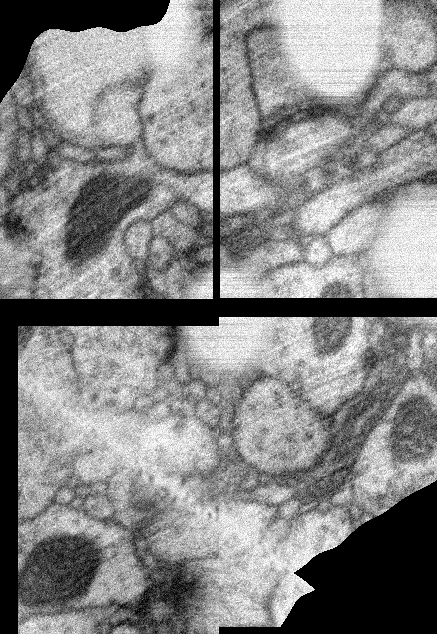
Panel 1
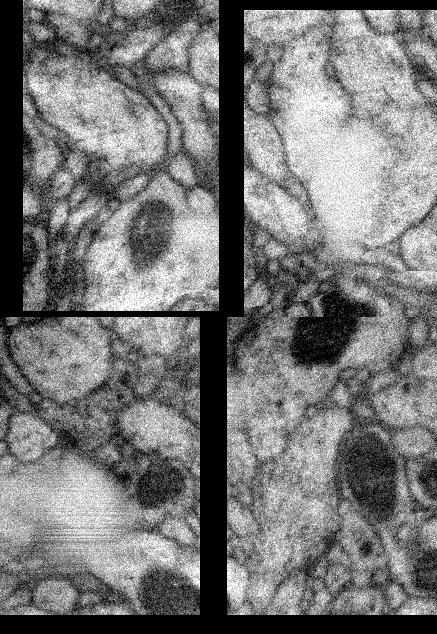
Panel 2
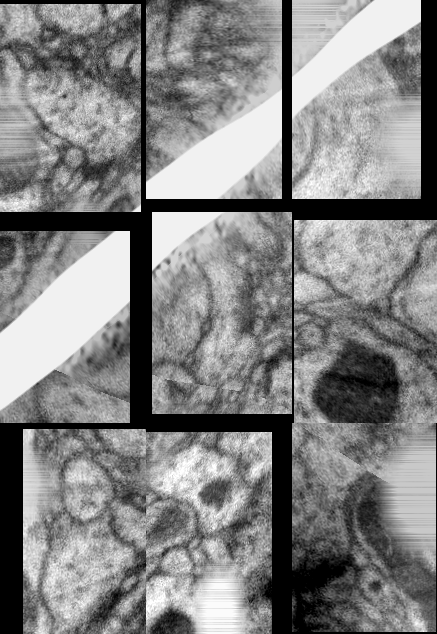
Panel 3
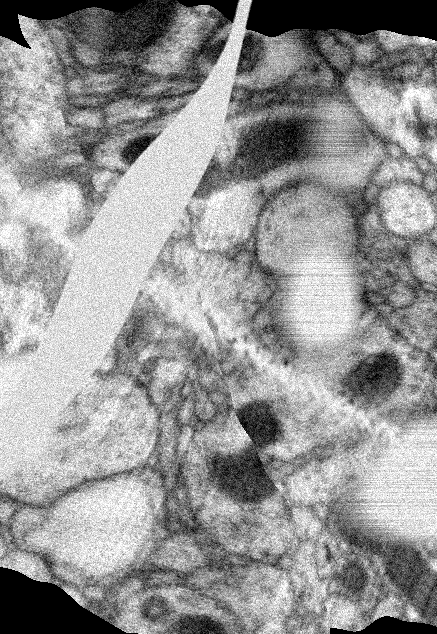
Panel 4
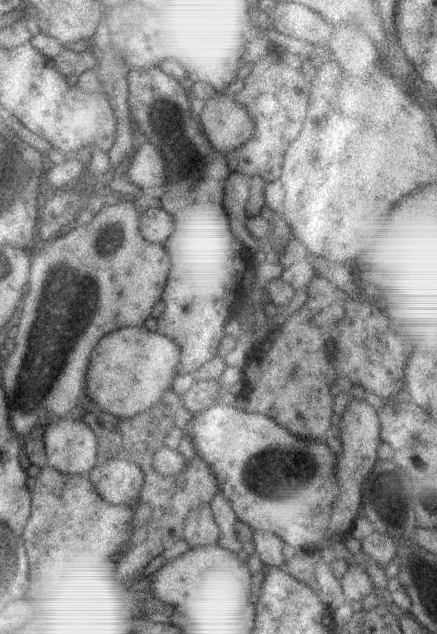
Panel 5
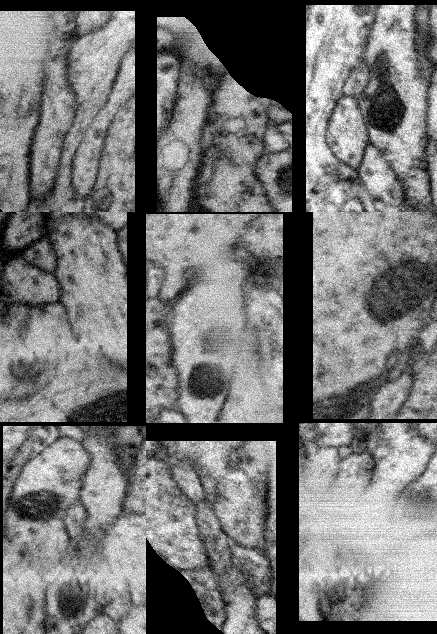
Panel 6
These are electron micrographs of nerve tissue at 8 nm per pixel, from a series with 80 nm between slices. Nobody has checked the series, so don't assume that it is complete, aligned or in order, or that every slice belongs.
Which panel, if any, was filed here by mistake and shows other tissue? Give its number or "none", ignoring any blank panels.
6

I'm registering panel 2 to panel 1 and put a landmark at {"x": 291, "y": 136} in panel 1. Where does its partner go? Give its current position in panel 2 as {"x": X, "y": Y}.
{"x": 281, "y": 152}

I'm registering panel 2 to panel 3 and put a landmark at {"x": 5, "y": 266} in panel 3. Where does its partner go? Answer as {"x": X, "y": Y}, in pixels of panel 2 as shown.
{"x": 32, "y": 271}

